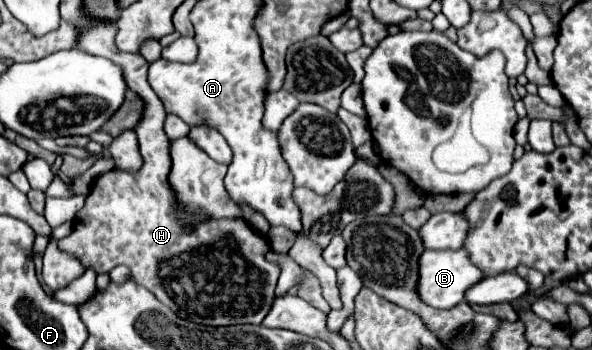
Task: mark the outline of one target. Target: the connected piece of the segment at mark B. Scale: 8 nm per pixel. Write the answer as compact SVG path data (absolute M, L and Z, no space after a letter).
M458 249L458 251L424 251L420 255L418 261L418 297L420 301L424 301L426 305L434 307L434 309L452 309L454 305L458 305L464 299L464 291L468 289L468 285L474 285L476 281L482 279L482 271L476 269L470 259L466 249Z

